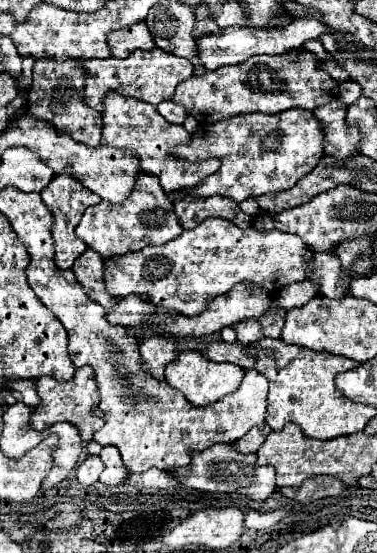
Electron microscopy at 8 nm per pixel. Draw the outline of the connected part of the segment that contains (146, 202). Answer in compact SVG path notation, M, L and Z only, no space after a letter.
M141 173L137 177L135 189L123 203L119 205L99 203L89 207L75 229L75 235L83 239L93 251L97 251L103 259L121 255L121 253L141 251L145 245L165 245L167 241L179 237L181 233L183 233L183 227L179 225L179 219L173 211L173 203L169 201L169 195L159 185L159 179L149 173Z

